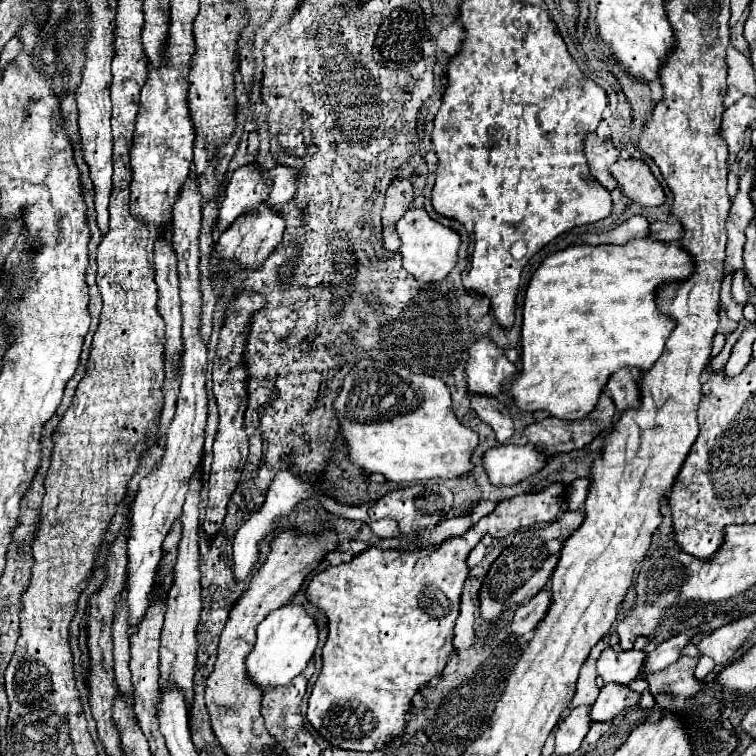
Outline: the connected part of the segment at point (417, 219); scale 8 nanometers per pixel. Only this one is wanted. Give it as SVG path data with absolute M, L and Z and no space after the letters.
M414 207L398 221L396 227L402 237L402 247L400 247L402 267L414 279L422 283L436 283L442 281L454 269L458 261L458 247L460 247L460 235L456 231L430 219L424 209L414 209Z

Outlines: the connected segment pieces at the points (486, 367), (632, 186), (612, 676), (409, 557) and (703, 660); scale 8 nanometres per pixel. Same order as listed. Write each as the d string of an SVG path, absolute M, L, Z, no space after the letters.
M488 337L474 341L468 355L470 359L466 363L466 377L472 395L496 397L502 391L504 383L516 375L514 365Z
M618 159L610 167L610 173L618 181L622 193L642 207L656 207L666 201L664 189L642 159Z
M612 647L604 649L596 667L598 667L598 675L610 683L622 683L628 685L636 679L640 679L640 675L644 673L644 659L646 659L646 651L614 651Z
M554 483L536 495L518 495L514 499L498 503L498 507L490 515L482 517L466 535L452 537L436 548L432 546L428 549L404 551L370 547L354 557L350 563L328 567L320 575L316 575L306 593L308 599L328 615L330 633L322 651L322 673L314 683L312 695L308 699L306 717L310 725L334 747L352 751L378 751L384 749L394 737L404 735L406 713L412 709L412 697L426 683L442 675L454 651L452 629L458 617L464 581L468 579L468 553L482 541L484 535L506 537L516 529L554 521L560 511L562 499L564 487Z
M700 657L700 663L698 663L698 667L696 667L696 677L698 679L704 679L712 669L716 667L716 663L710 659L710 657Z

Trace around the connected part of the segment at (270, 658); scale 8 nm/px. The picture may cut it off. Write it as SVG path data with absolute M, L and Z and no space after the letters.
M286 603L274 611L270 611L268 617L258 625L258 641L246 661L248 675L260 689L286 685L298 673L302 673L306 669L306 663L312 659L316 645L318 645L316 617L308 615L302 605Z

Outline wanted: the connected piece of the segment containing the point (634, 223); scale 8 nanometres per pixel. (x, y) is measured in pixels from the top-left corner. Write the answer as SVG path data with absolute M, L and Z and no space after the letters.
M634 215L612 231L606 231L606 233L600 233L600 235L590 235L590 245L600 245L600 243L622 245L628 239L648 237L648 235L650 235L650 221L644 215Z

